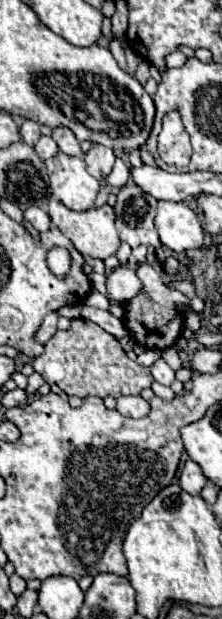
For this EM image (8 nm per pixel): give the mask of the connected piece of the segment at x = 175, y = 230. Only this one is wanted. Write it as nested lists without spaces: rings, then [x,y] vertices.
[[[158,202],[154,226],[158,230],[160,242],[174,252],[192,250],[204,242],[204,232],[198,216],[182,202]]]

